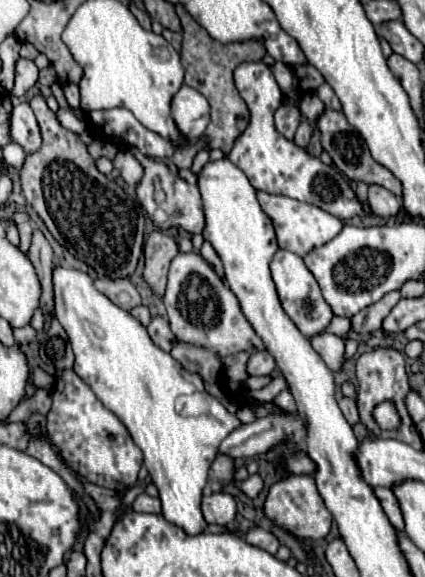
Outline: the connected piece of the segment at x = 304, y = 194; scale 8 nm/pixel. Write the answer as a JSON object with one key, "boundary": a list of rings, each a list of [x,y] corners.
{"boundary":[[[262,61],[240,63],[234,71],[234,83],[240,97],[250,109],[250,125],[236,139],[228,159],[240,167],[256,191],[266,191],[270,195],[286,195],[298,201],[312,203],[338,219],[350,219],[354,215],[366,215],[358,203],[348,179],[336,169],[324,165],[318,157],[310,157],[304,149],[296,147],[294,141],[284,139],[274,127],[274,111],[282,105],[282,91],[272,75],[272,69]]]}

